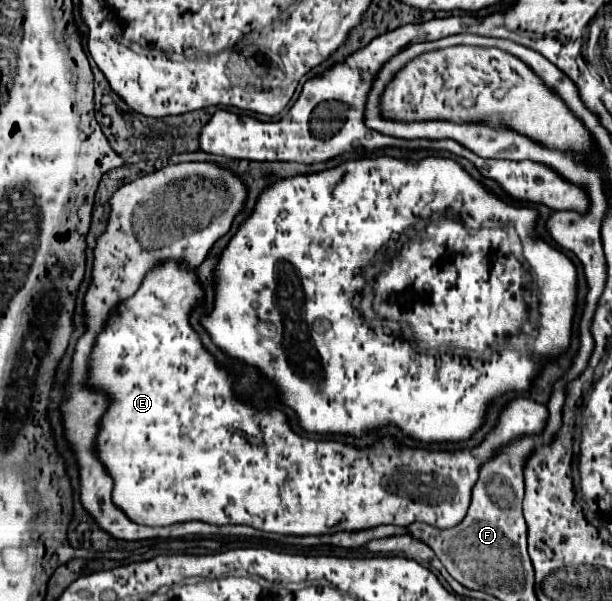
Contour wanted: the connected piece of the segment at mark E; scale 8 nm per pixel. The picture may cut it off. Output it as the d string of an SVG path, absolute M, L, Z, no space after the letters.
M164 262L162 266L158 266L156 270L152 270L146 280L142 282L140 290L124 300L116 312L110 316L106 330L98 336L98 342L94 346L94 354L92 354L92 362L90 362L90 384L96 388L102 388L108 392L108 396L112 398L112 404L102 420L100 426L100 434L98 434L98 442L96 442L96 450L104 460L104 466L110 470L112 478L114 478L114 504L118 508L122 508L128 518L132 518L138 524L146 524L146 526L170 526L176 522L188 522L188 520L202 520L202 522L210 522L210 524L248 524L254 526L258 530L266 530L266 532L278 532L278 534L298 534L298 536L308 536L308 534L328 534L334 530L362 530L362 528L370 528L376 524L396 524L396 526L408 526L412 522L426 522L430 526L436 528L452 528L458 526L470 506L470 492L472 486L478 480L478 470L482 464L486 464L488 460L492 460L494 456L500 454L500 450L504 446L508 446L510 442L522 438L522 436L534 436L540 434L546 428L548 422L548 408L532 402L528 398L516 398L512 400L502 416L498 426L486 436L486 440L474 448L474 450L458 450L458 452L428 452L424 448L400 448L398 444L394 444L392 440L380 440L376 446L372 446L370 450L356 450L352 446L346 444L338 444L334 440L316 440L316 438L304 438L300 434L296 434L288 422L286 416L280 410L254 410L252 406L240 402L234 392L232 392L232 382L228 378L228 374L214 362L214 358L204 350L198 334L192 330L192 326L188 324L188 312L202 300L202 290L198 286L198 276L194 272L184 272L178 270L176 262Z

